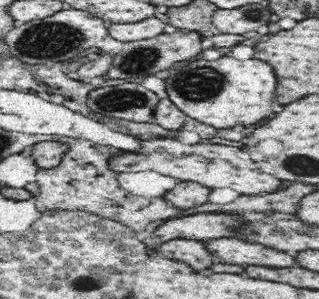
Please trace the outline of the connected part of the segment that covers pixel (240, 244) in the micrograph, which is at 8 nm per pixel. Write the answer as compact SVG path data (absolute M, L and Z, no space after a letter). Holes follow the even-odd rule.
M221 237L210 239L206 243L208 251L214 255L214 262L247 265L264 265L284 268L296 266L296 258L283 250L272 249L260 243L242 241L238 237ZM218 259L218 261L216 261Z

